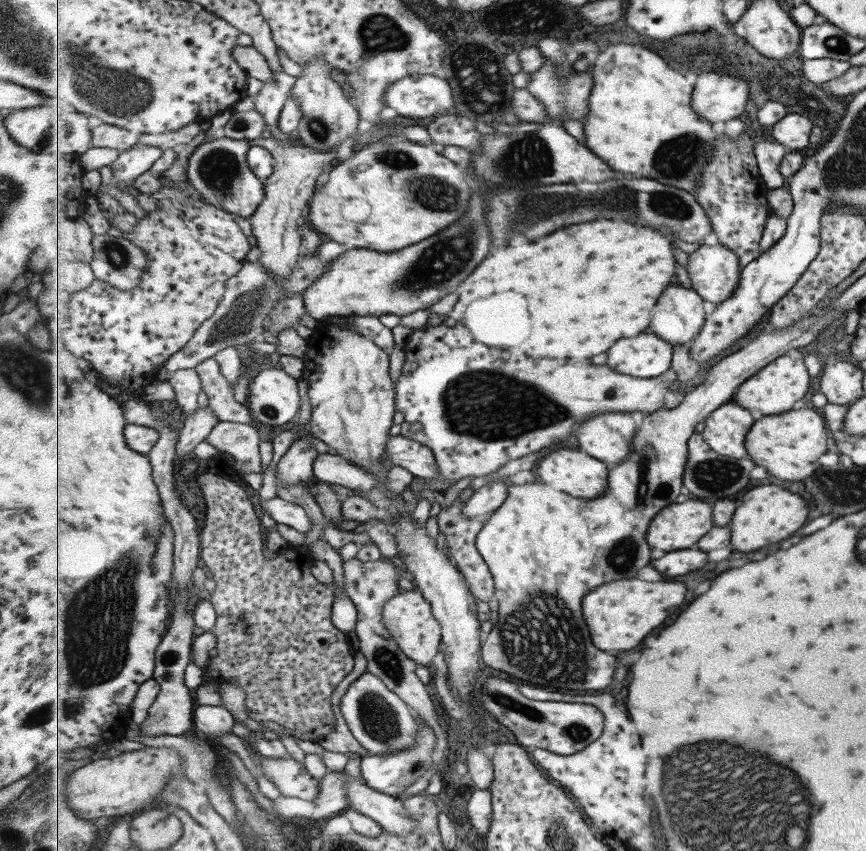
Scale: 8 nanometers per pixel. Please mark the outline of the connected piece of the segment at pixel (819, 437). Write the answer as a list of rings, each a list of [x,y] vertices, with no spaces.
[[[802,405],[797,410],[789,410],[779,414],[767,416],[763,415],[757,419],[755,426],[751,428],[751,440],[746,439],[747,448],[751,448],[751,456],[759,466],[765,466],[773,476],[783,478],[783,480],[807,480],[815,474],[815,470],[819,468],[819,456],[825,454],[827,450],[827,434],[823,428],[823,420],[819,418],[819,414],[815,414],[817,409],[810,409]]]

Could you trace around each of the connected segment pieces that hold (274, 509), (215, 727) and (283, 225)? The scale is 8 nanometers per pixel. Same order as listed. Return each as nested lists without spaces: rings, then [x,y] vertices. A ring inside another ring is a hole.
[[[279,496],[269,500],[261,500],[261,509],[267,512],[276,523],[299,530],[309,532],[313,530],[313,521],[307,510],[302,505],[285,500]]]
[[[197,705],[194,710],[194,731],[202,736],[218,739],[232,733],[236,721],[232,713],[223,706]]]
[[[272,136],[249,141],[249,144],[266,148],[275,157],[273,174],[264,181],[265,200],[256,214],[250,218],[257,241],[256,247],[261,251],[259,262],[269,275],[287,281],[294,274],[299,256],[303,256],[302,237],[298,232],[299,222],[304,216],[303,209],[308,206],[312,195],[316,192],[317,184],[326,172],[325,169],[337,163],[335,158],[337,148],[333,148],[331,152],[319,152],[300,141],[285,144]]]

